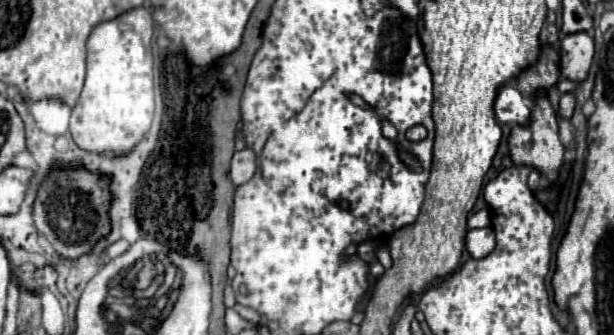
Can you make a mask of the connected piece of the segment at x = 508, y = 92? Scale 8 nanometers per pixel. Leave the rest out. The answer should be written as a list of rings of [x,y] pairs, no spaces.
[[[503,84],[497,90],[493,110],[495,118],[505,124],[525,124],[529,120],[529,106],[523,102],[521,92],[513,84]]]

